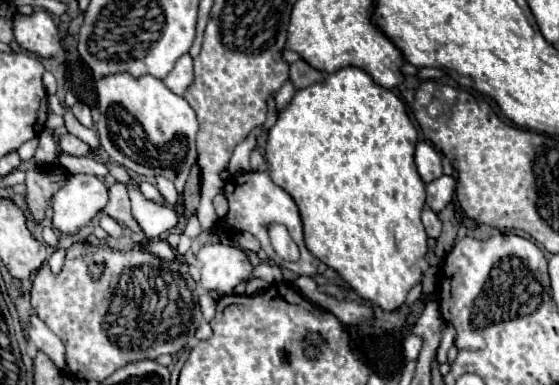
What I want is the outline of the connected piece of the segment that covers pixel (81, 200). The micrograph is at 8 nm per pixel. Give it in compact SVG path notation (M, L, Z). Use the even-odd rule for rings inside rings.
M68 174L66 184L52 196L54 228L74 234L78 228L88 226L106 202L108 190L96 176Z

